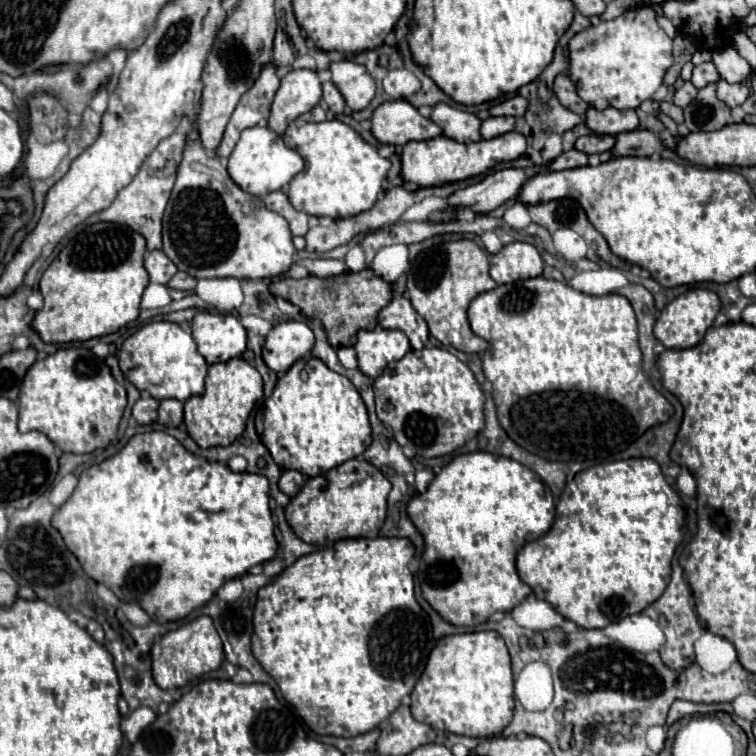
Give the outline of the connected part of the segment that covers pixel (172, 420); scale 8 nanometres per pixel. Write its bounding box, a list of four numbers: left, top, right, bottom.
[159,400,183,426]

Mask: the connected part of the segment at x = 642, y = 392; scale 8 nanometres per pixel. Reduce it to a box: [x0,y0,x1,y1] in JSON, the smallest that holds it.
[469,276,673,464]

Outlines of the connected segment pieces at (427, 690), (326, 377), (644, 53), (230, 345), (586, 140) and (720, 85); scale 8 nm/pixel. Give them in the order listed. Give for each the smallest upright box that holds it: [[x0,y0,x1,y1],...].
[[411,632,513,738],[255,358,371,478],[569,6,673,108],[191,312,247,364],[575,134,615,154],[717,80,749,108]]

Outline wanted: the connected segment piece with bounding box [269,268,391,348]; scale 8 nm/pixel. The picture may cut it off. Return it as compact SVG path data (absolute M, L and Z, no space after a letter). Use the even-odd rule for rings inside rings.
M371 268L361 272L345 272L341 276L331 278L317 278L317 276L305 276L305 278L281 278L273 282L271 286L273 296L281 296L295 306L303 310L307 318L321 320L327 340L333 348L341 346L353 346L357 342L359 330L373 330L377 326L377 314L383 306L391 302L391 284L385 282L381 276L377 276Z

